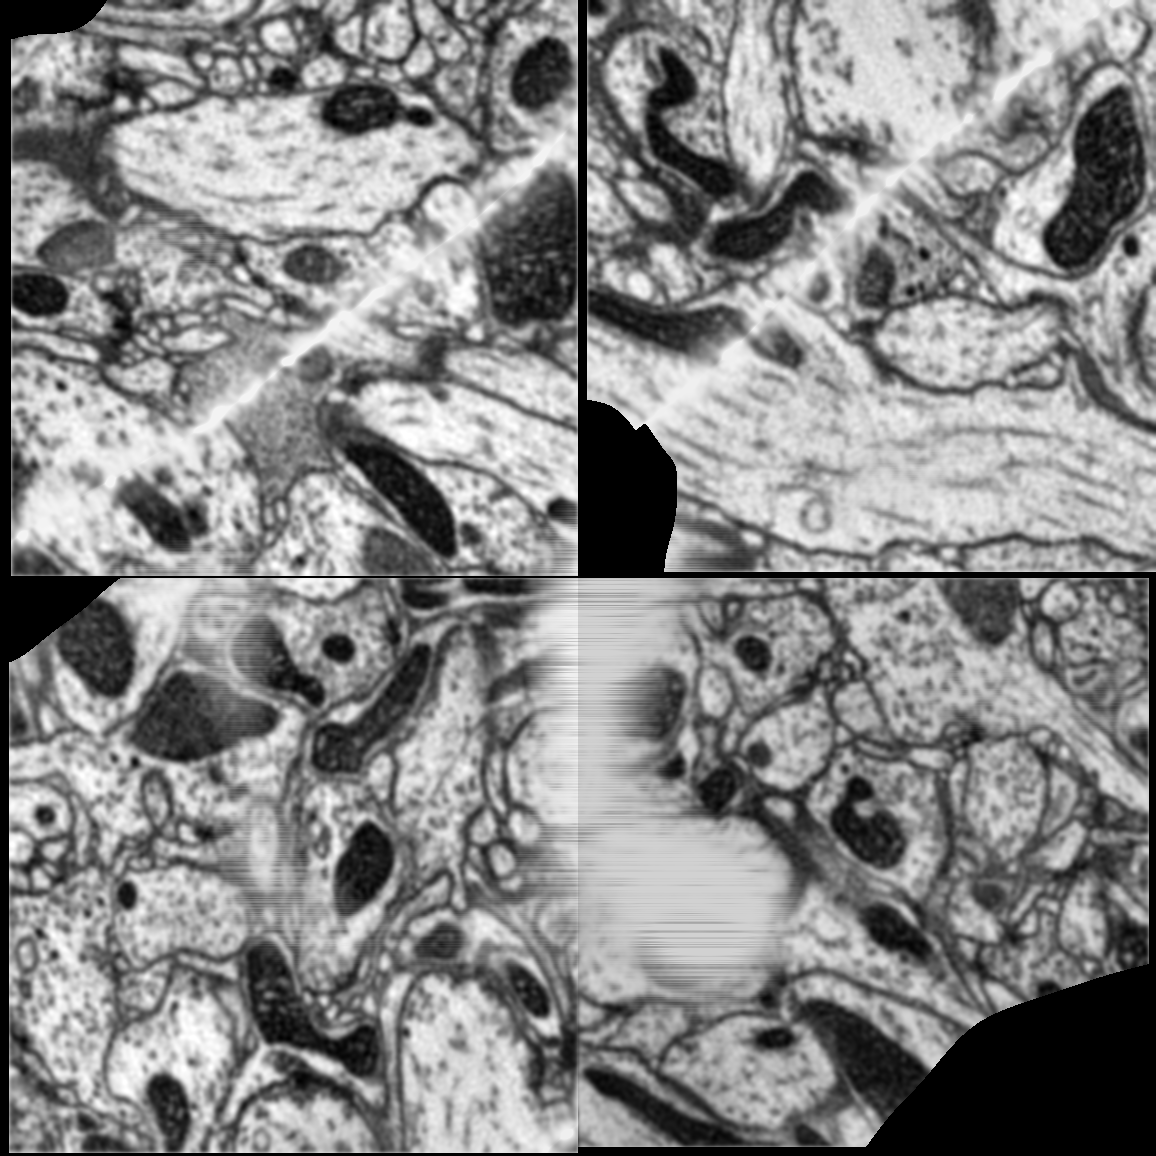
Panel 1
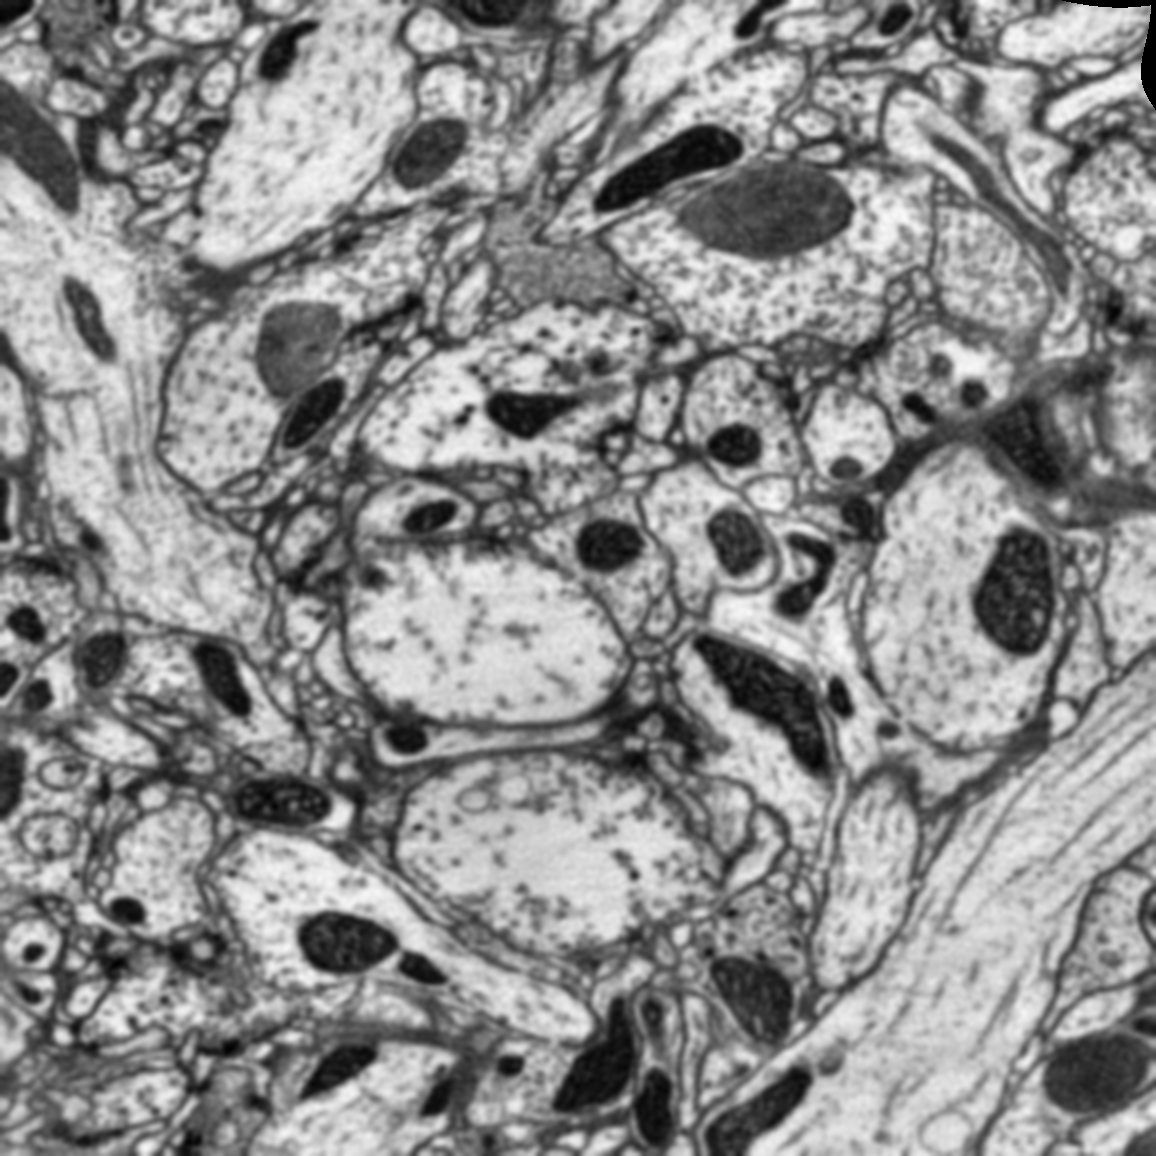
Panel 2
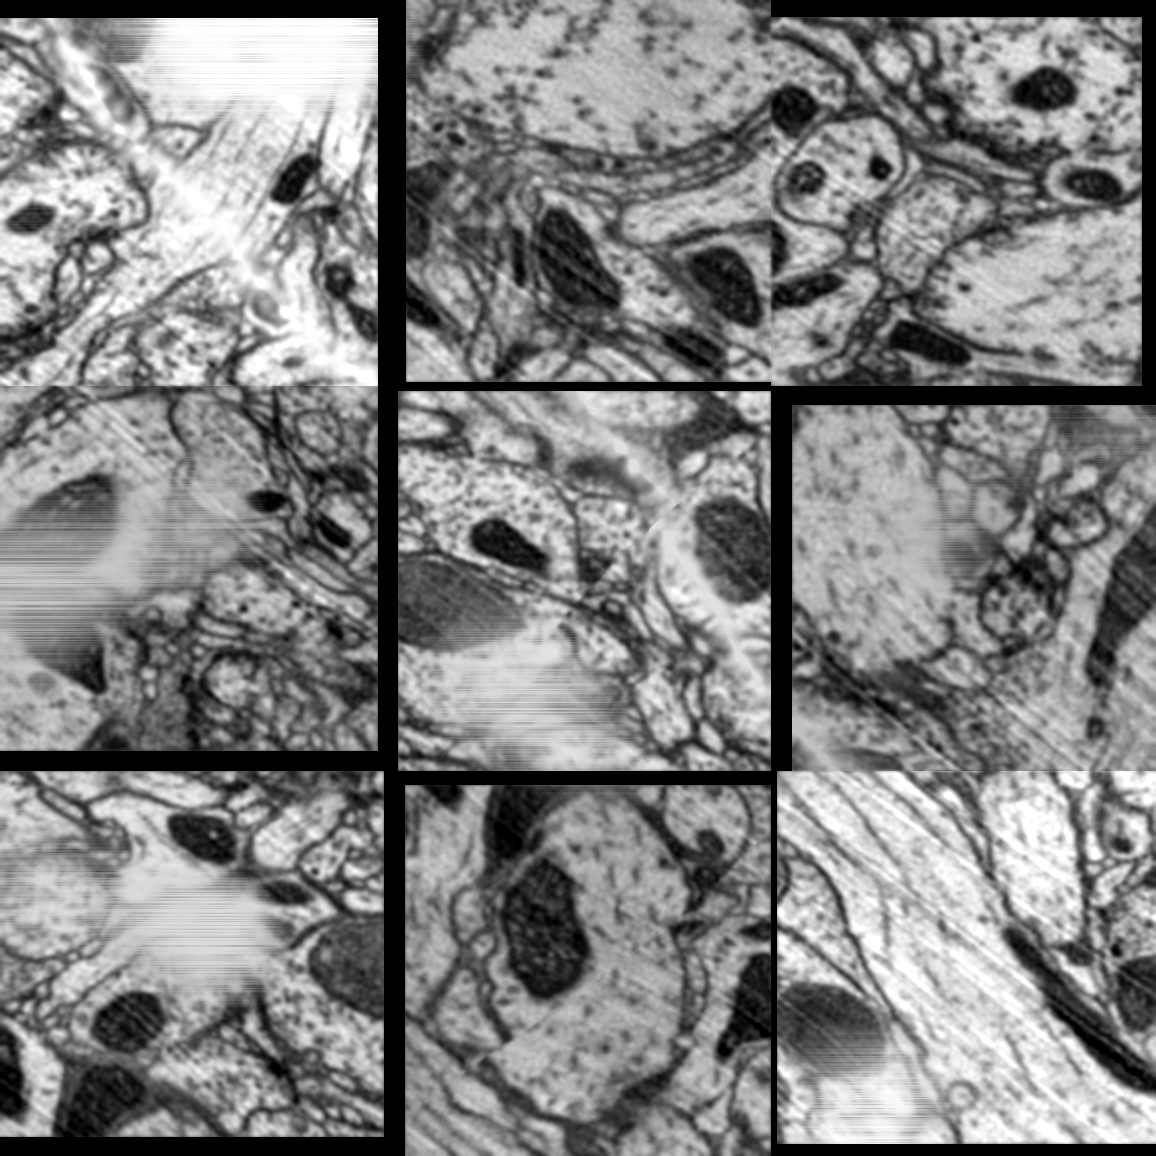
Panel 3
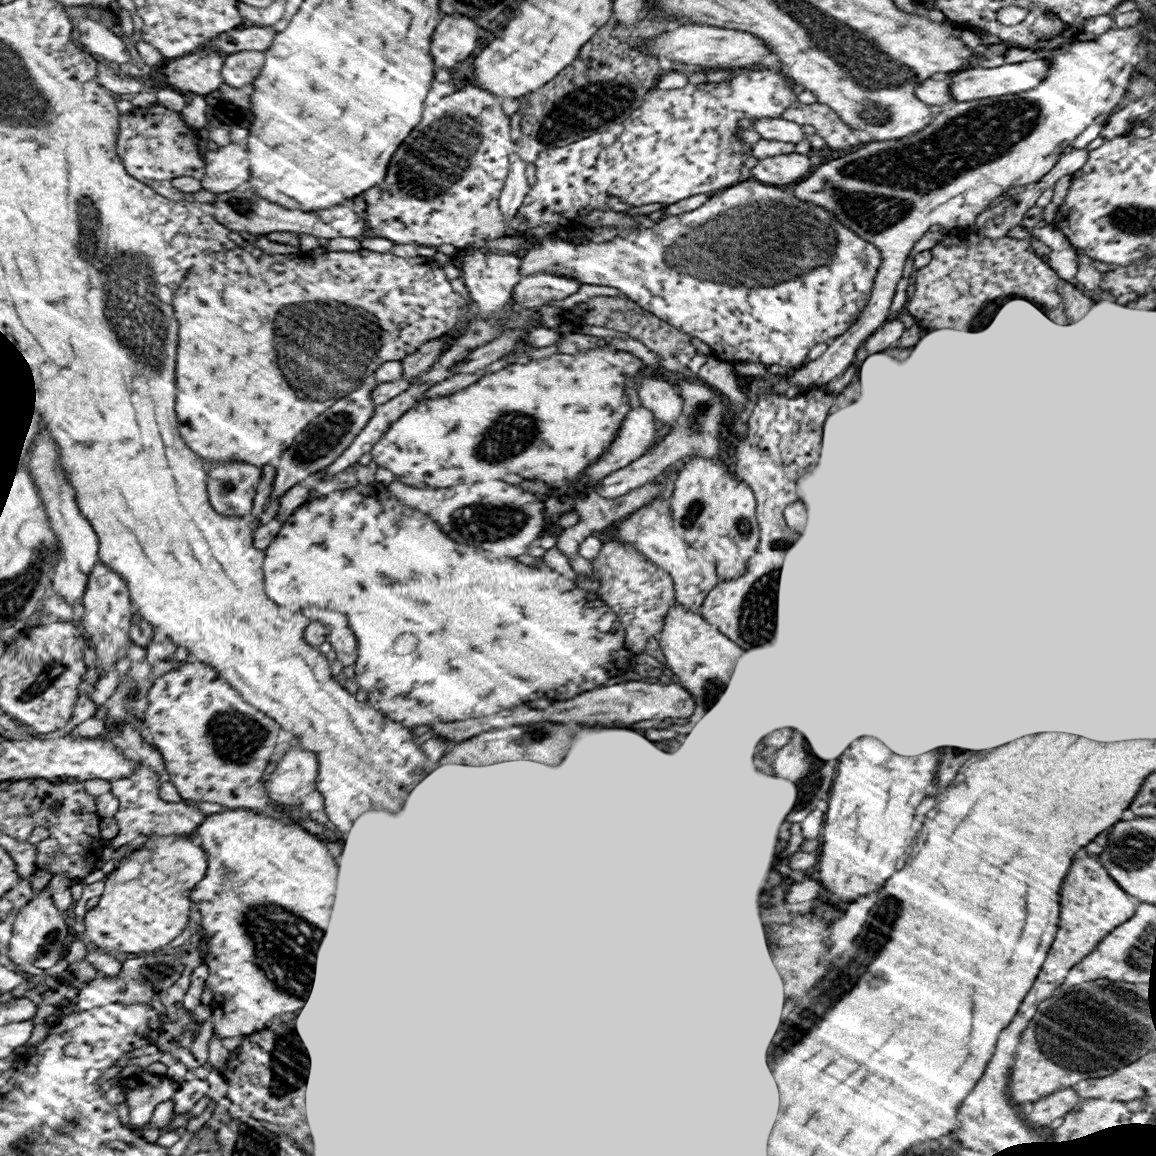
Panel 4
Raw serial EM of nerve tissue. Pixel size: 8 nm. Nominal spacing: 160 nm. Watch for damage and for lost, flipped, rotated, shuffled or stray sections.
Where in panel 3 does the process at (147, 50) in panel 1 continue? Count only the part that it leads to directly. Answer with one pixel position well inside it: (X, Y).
(963, 614)

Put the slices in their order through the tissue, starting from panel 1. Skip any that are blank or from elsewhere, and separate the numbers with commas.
1, 2, 3, 4

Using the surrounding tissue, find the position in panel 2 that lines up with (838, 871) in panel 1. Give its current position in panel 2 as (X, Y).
(985, 446)

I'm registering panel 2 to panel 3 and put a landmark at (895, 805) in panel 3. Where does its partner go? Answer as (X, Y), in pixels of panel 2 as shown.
(1020, 809)

